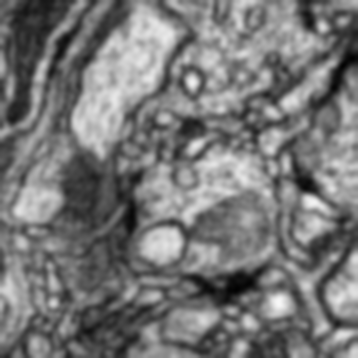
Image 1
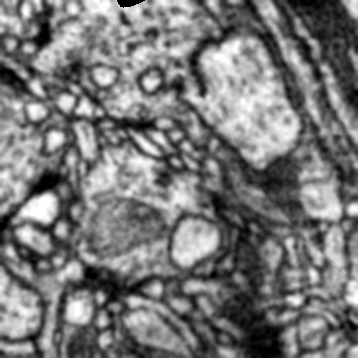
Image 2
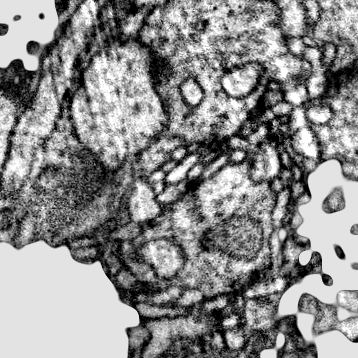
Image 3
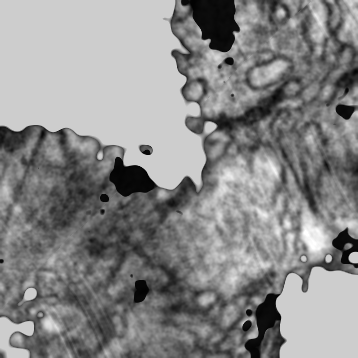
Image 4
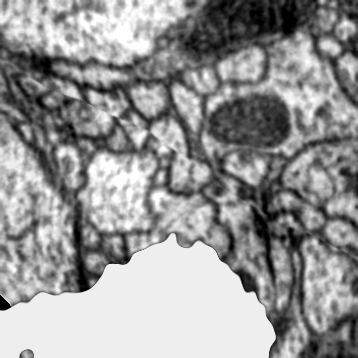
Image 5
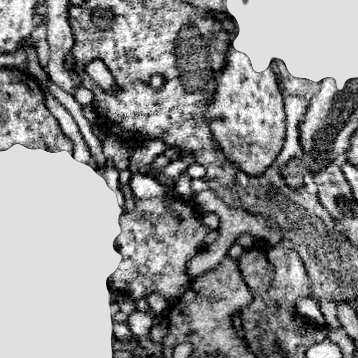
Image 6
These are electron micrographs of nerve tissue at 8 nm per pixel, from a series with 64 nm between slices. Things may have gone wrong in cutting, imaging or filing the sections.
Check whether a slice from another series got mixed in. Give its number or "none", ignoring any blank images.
5

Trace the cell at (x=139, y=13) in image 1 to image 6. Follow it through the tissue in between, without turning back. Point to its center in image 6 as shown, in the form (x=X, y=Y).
(x=249, y=124)

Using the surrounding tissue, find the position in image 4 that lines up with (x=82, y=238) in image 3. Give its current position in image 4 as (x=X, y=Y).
(x=85, y=234)

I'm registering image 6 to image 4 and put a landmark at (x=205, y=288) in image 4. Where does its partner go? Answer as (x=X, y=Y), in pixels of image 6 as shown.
(x=162, y=295)

